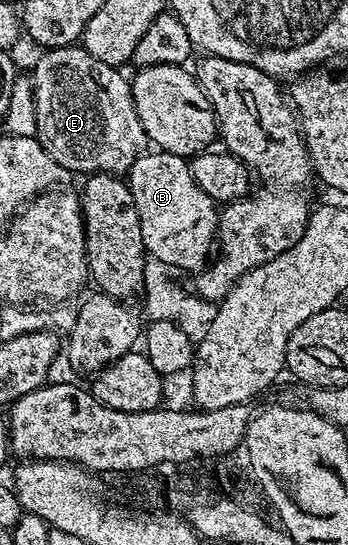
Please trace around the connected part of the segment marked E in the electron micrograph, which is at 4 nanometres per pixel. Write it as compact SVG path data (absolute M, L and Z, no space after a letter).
M80 44L54 46L45 49L41 54L44 55L37 60L36 67L30 70L34 108L37 112L35 141L46 148L46 152L50 152L58 165L77 175L127 175L150 146L142 128L142 120L138 120L138 112L134 108L131 81L127 77L123 78L117 67L98 60L98 56L90 56L90 52Z

